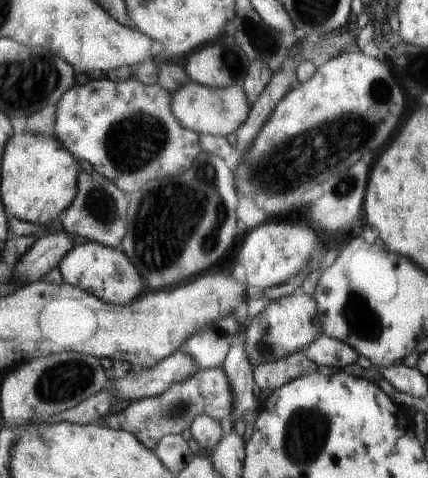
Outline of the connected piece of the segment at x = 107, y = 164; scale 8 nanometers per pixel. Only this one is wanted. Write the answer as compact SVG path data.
M133 78L120 82L90 79L87 84L71 87L56 104L54 138L61 141L85 167L102 174L129 196L153 179L176 177L188 171L203 151L199 132L186 129L176 119L172 111L172 96L159 84L146 85Z

